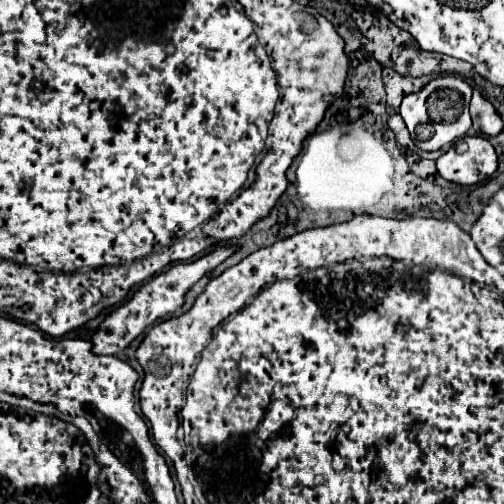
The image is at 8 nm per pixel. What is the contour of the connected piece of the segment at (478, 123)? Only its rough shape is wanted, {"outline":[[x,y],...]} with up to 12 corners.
{"outline":[[478,89],[470,101],[472,129],[484,137],[502,131],[502,119]]}

